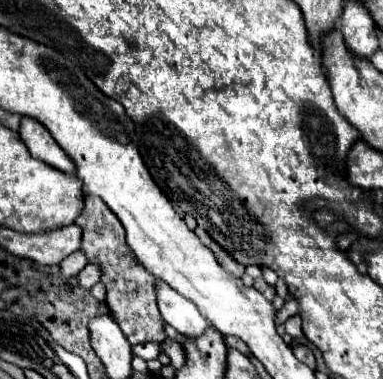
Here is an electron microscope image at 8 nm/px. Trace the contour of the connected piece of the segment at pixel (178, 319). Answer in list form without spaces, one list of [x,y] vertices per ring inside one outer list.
[[[158,278],[154,288],[156,288],[156,300],[162,318],[170,326],[174,326],[180,334],[194,338],[208,328],[208,322],[206,318],[202,318],[198,308],[188,298],[174,292],[164,280]]]

